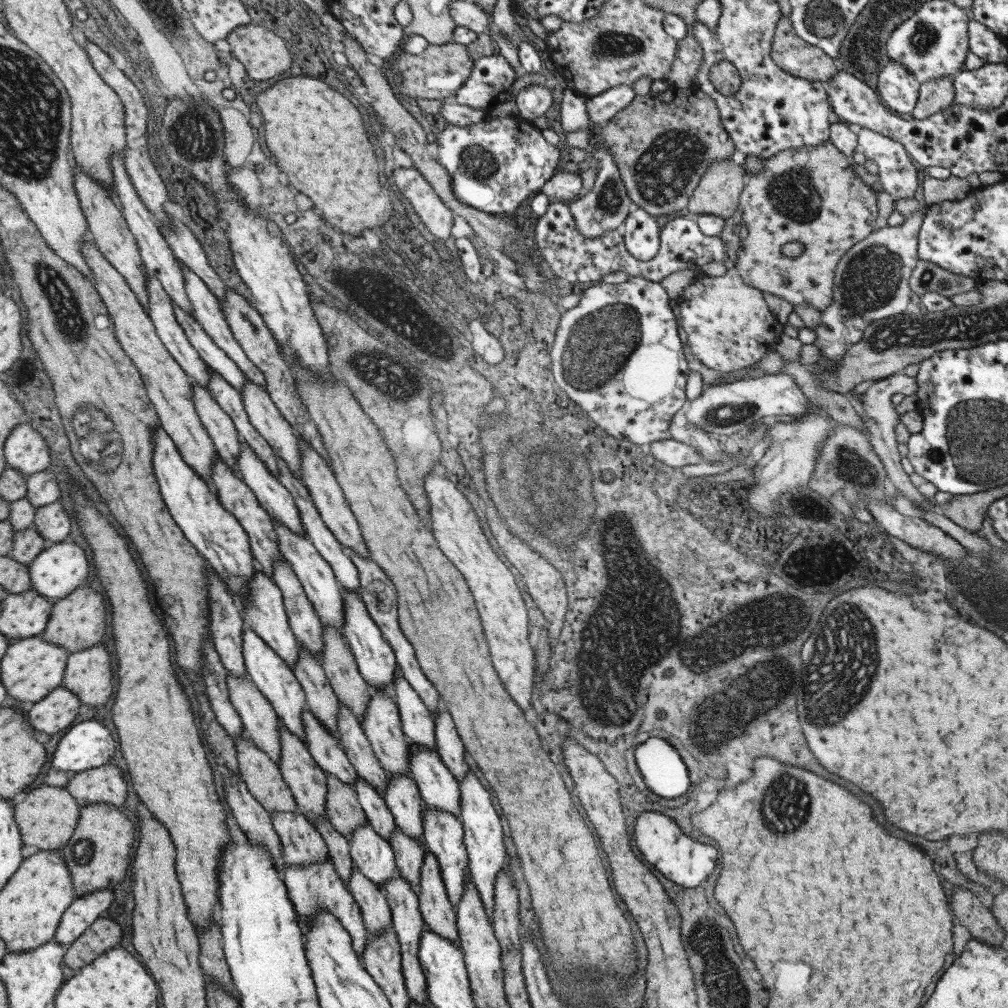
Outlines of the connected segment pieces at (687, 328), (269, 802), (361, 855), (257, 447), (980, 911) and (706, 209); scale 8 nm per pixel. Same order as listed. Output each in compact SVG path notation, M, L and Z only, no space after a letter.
M735 268L723 276L700 275L678 299L682 328L697 360L715 371L729 373L745 369L773 350L784 326L770 311L762 291L744 282Z
M248 735L236 737L233 741L237 750L238 770L247 784L247 789L253 794L253 797L270 814L274 811L280 813L298 812L298 806L294 800L293 792L283 779L277 762L274 762L263 750L260 750Z
M368 823L358 826L349 838L353 864L382 890L398 873L395 854L391 844L385 841Z
M210 369L209 374L211 374L211 377L208 381L207 388L209 388L214 400L222 407L222 410L230 416L242 441L254 449L258 458L260 458L270 469L270 472L273 472L273 475L278 478L279 470L273 448L250 422L241 392L230 385L229 382L226 382L223 376L214 369Z
M956 885L952 898L953 914L972 938L978 938L990 946L1002 946L1005 930L978 896L967 888Z
M732 159L711 162L698 187L690 194L689 216L707 214L724 220L732 218L739 209L747 178L744 165Z

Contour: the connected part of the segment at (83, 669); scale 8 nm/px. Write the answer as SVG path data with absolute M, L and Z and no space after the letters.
M101 643L71 653L62 685L72 691L84 706L98 706L110 698L114 690L112 680L112 660Z

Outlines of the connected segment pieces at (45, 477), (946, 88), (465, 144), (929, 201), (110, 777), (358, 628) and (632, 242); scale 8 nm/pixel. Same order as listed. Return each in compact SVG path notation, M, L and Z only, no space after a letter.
M50 469L32 474L27 478L25 498L36 509L52 504L60 498L60 486Z
M955 76L940 77L940 79L922 84L919 88L916 107L912 111L914 119L926 119L951 106L955 94L954 79Z
M520 115L512 118L492 119L490 116L476 125L458 127L441 122L437 125L438 159L436 159L452 177L451 186L454 196L460 202L493 215L503 215L504 212L514 214L522 204L522 200L531 198L541 192L547 180L550 180L558 170L559 150L544 139L533 122L528 122Z
M926 175L922 190L927 207L942 201L958 202L973 191L968 180L953 175L946 180L938 180Z
M111 760L98 768L70 775L67 791L76 798L76 803L80 805L80 809L95 803L104 803L121 808L126 801L126 781L124 779L126 777L122 777L120 769Z
M344 591L344 622L343 637L348 642L349 649L353 652L357 662L357 668L362 676L372 688L384 689L391 693L394 676L399 673L400 668L396 665L395 652L386 642L382 633L377 628L377 624L369 617L369 612L365 608L363 601L356 594Z
M634 207L621 229L626 248L639 261L649 261L658 252L661 228L643 208Z

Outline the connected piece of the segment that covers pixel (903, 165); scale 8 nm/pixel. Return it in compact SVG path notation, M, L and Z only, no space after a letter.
M866 127L856 129L856 133L859 150L878 165L878 176L885 192L896 200L914 196L918 171L902 144Z

